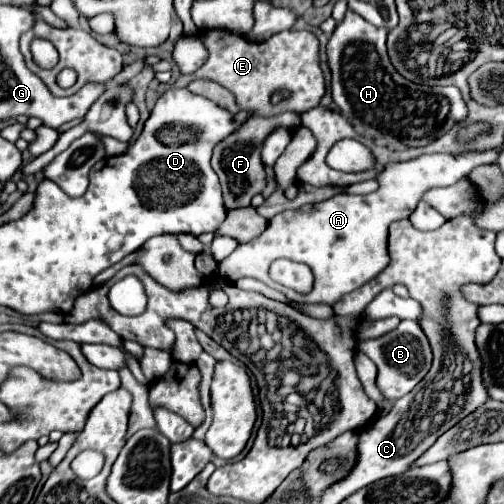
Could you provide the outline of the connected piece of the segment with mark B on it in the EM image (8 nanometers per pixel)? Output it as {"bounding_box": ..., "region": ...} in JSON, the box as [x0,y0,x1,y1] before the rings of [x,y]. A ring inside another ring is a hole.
{"bounding_box":[357,321,431,401],"region":[[[401,321],[395,331],[383,335],[383,337],[357,341],[357,349],[361,349],[361,353],[365,353],[371,361],[375,361],[375,365],[379,369],[377,387],[391,401],[407,395],[427,375],[427,371],[431,367],[429,341],[415,321]]]}

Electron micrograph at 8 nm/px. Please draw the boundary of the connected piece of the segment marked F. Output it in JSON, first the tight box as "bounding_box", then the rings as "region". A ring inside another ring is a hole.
{"bounding_box":[211,111,301,209],"region":[[[285,111],[285,113],[273,115],[273,117],[251,117],[249,121],[245,121],[245,125],[239,131],[235,131],[227,139],[223,139],[213,149],[211,167],[219,175],[219,181],[221,181],[221,187],[223,187],[223,197],[225,197],[225,207],[227,209],[247,207],[249,201],[251,201],[251,197],[263,191],[263,187],[265,187],[265,171],[261,167],[261,145],[263,145],[265,137],[275,127],[279,127],[279,125],[297,129],[301,125],[299,123],[299,115],[295,111]]]}

